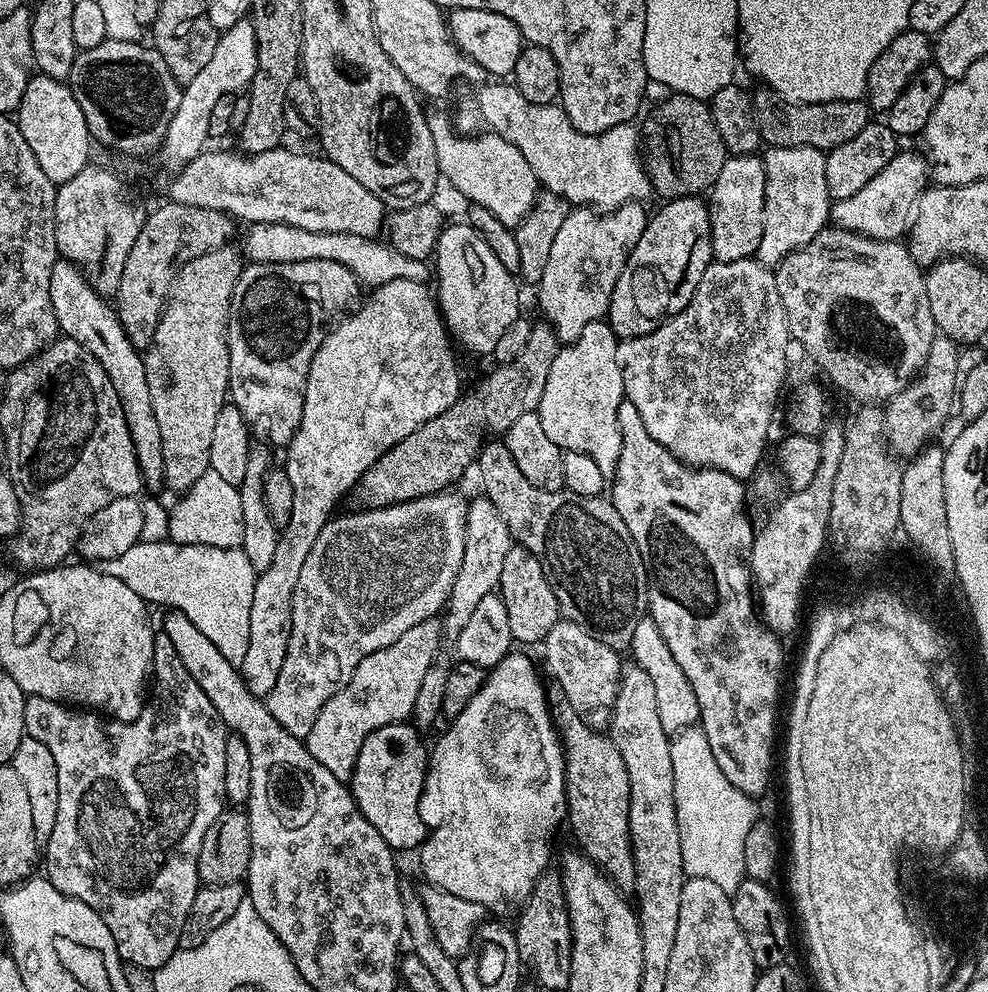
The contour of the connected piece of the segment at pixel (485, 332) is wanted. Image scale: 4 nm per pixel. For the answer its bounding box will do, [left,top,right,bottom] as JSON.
[434,222,522,356]

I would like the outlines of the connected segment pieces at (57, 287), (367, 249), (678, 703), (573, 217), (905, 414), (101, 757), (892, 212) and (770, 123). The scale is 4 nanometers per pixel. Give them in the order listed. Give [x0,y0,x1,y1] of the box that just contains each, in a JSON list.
[[50,259,164,491],[248,224,430,286],[630,618,700,734],[538,202,649,343],[883,334,960,458],[24,630,229,970],[831,151,930,240],[752,86,870,150]]

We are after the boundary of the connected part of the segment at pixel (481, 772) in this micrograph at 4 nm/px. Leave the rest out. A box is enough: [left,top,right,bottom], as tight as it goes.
[418,650,568,913]

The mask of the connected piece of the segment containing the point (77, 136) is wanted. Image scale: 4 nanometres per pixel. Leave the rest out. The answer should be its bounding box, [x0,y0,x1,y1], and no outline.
[14,75,90,184]

